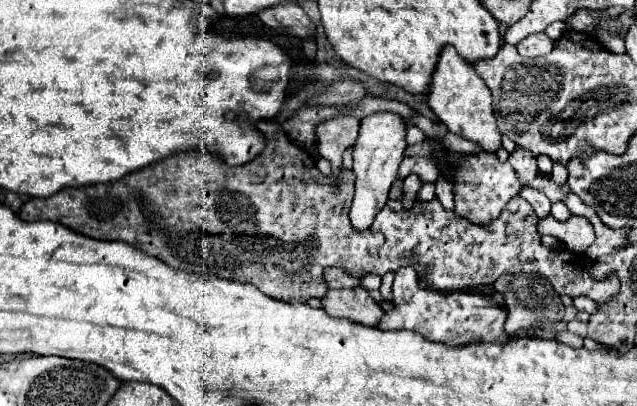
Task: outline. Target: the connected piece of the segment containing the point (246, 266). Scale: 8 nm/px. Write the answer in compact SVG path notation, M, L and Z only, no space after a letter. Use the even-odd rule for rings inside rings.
M258 122L256 130L266 136L266 146L260 156L256 156L256 160L250 160L240 168L224 168L224 162L216 160L216 156L208 152L182 152L180 156L168 156L168 160L160 160L160 164L150 164L130 172L112 184L62 188L50 198L30 198L18 216L24 222L60 222L62 226L96 240L122 240L176 270L212 272L226 280L250 282L266 296L292 304L306 302L308 298L322 298L328 288L322 272L330 266L344 268L350 274L362 278L364 274L382 276L388 270L396 272L402 264L412 264L432 288L442 292L476 290L480 286L494 284L504 274L536 272L546 276L558 294L584 294L598 304L610 300L620 288L616 276L610 276L602 282L592 280L588 272L592 262L586 256L568 249L544 248L540 244L540 234L536 232L538 216L532 212L532 206L518 194L488 226L472 224L456 212L444 210L438 198L422 204L414 202L410 210L402 208L402 200L388 200L384 210L380 210L376 216L374 224L364 232L356 232L348 218L354 196L354 174L342 170L340 182L336 186L332 176L324 178L312 160L306 162L310 156L286 136L278 122Z

